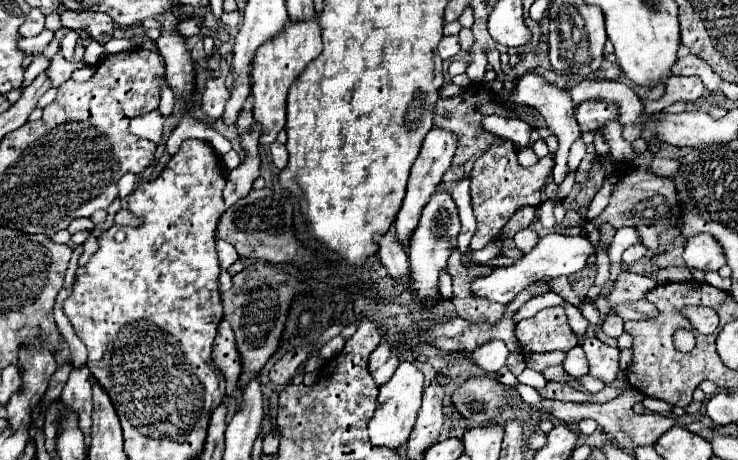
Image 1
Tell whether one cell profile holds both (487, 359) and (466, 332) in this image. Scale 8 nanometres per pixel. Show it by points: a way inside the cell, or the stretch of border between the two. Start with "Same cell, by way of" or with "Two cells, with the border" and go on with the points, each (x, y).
Two cells, with the border (472, 352), (474, 349), (477, 349), (477, 346), (482, 346), (485, 342), (493, 340), (504, 341), (504, 343), (508, 346), (508, 349), (511, 352)

